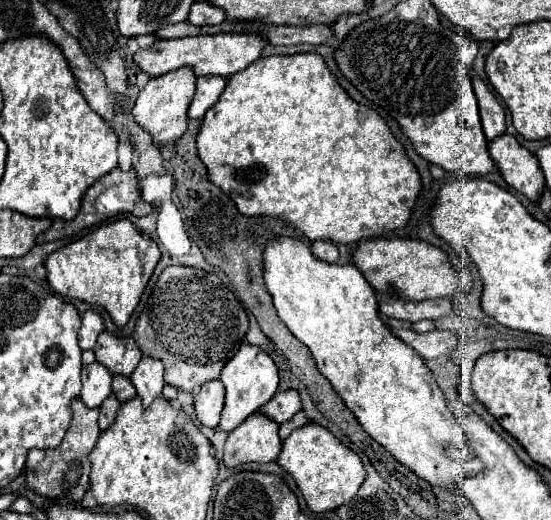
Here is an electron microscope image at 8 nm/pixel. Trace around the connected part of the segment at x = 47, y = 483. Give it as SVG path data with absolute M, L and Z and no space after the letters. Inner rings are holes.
M81 399L73 401L73 421L63 437L61 447L41 451L41 449L31 449L27 457L27 487L33 489L35 493L51 499L51 501L73 501L79 503L83 501L85 493L89 491L89 459L87 455L93 451L97 445L97 439L101 435L99 425L97 425L99 409L89 409L83 405Z

